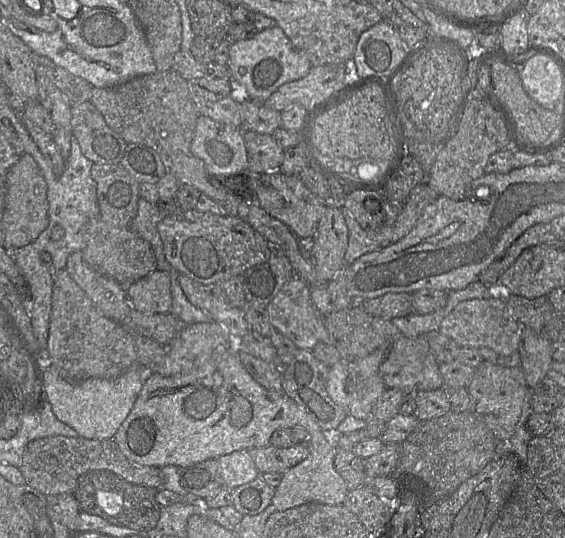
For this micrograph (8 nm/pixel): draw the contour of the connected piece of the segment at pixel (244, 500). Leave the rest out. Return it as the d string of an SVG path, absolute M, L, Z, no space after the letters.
M261 476L231 490L233 506L243 515L257 515L272 502L275 488L268 485Z

